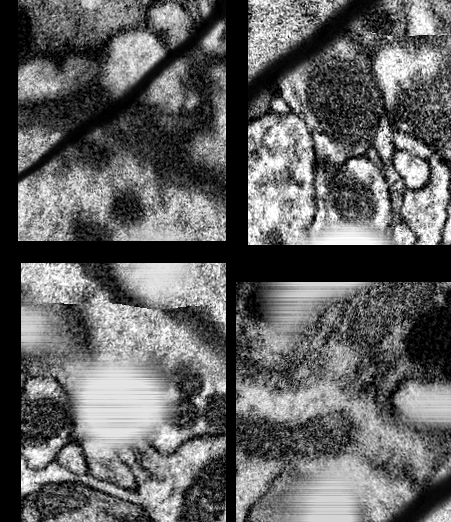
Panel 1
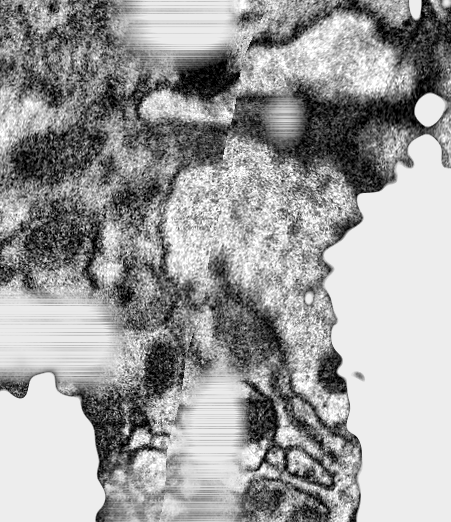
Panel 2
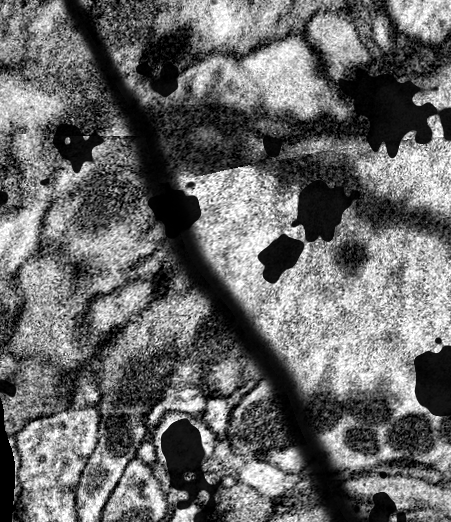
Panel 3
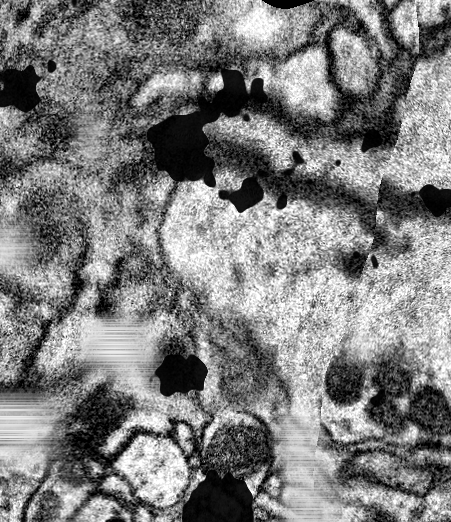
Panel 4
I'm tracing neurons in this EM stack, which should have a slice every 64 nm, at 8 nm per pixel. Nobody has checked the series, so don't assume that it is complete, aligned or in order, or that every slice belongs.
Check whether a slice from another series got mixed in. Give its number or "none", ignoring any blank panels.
none

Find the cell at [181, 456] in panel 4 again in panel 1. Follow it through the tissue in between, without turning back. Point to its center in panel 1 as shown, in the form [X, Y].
[415, 173]

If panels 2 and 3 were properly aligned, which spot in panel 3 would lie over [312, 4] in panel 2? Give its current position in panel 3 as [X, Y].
[272, 27]

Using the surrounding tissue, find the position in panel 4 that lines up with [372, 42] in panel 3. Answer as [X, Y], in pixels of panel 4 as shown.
[384, 61]

